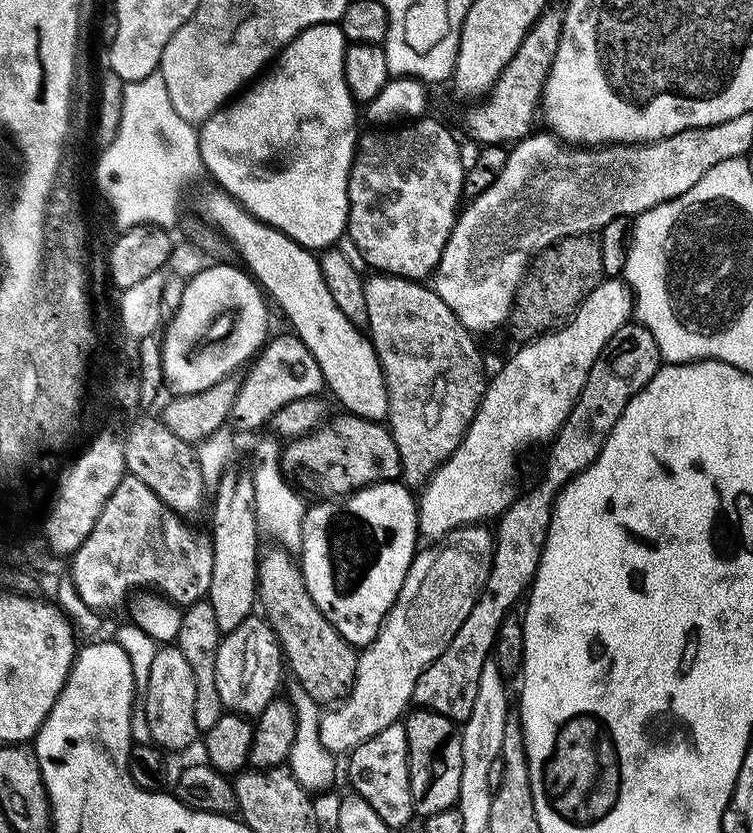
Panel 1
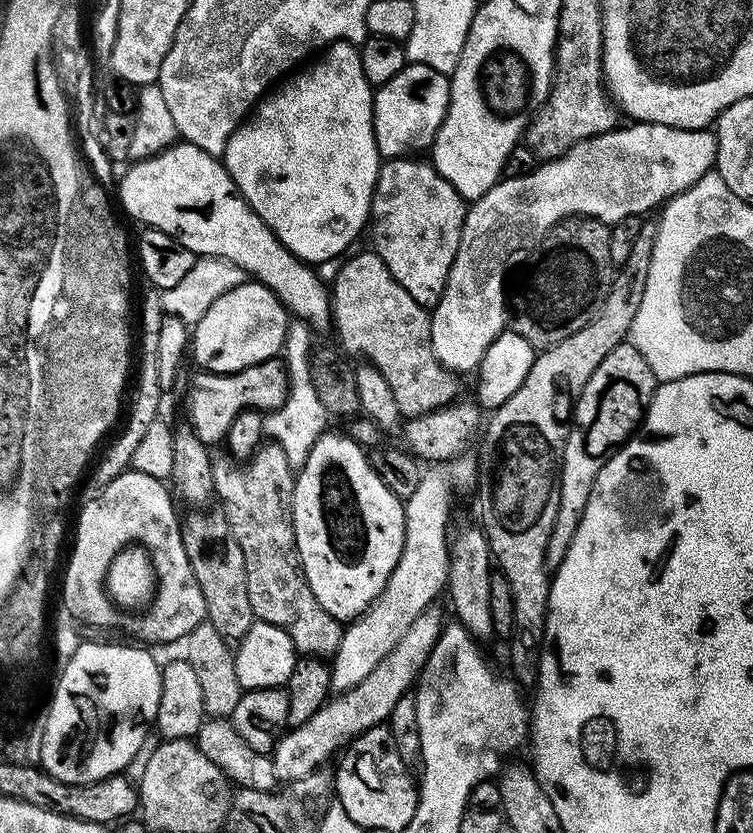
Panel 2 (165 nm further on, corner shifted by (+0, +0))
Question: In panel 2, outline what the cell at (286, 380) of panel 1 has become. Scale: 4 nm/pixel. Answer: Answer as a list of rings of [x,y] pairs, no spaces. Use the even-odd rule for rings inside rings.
[[[276,358],[244,368],[241,372],[205,372],[200,370],[197,373],[197,376],[188,384],[188,417],[186,420],[202,443],[207,446],[213,446],[218,442],[220,444],[230,430],[234,418],[237,418],[244,409],[256,409],[260,413],[267,414],[280,408],[288,397],[288,370]]]

